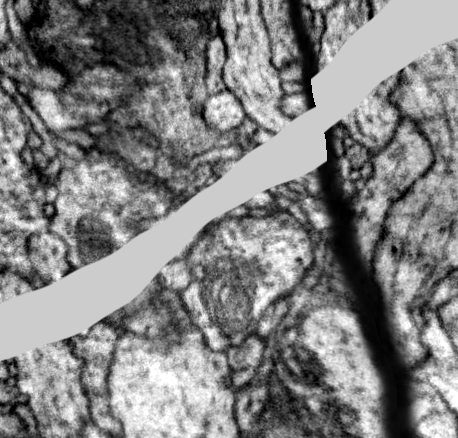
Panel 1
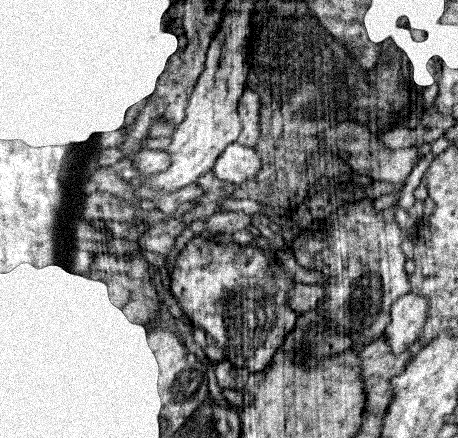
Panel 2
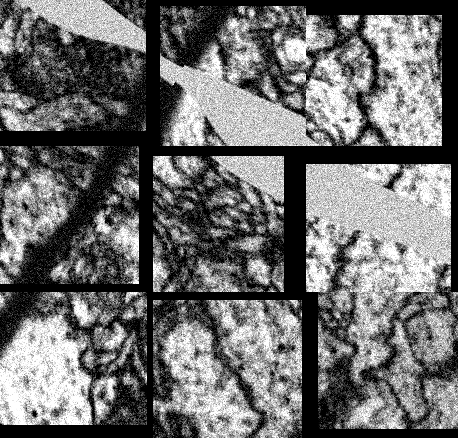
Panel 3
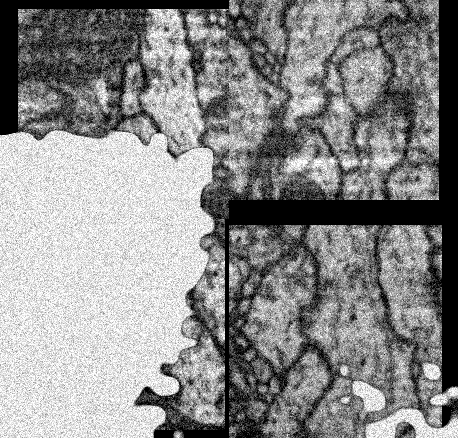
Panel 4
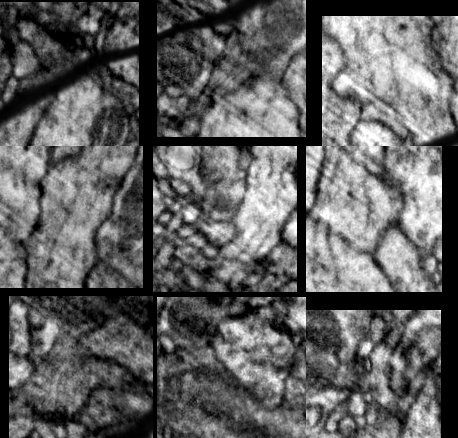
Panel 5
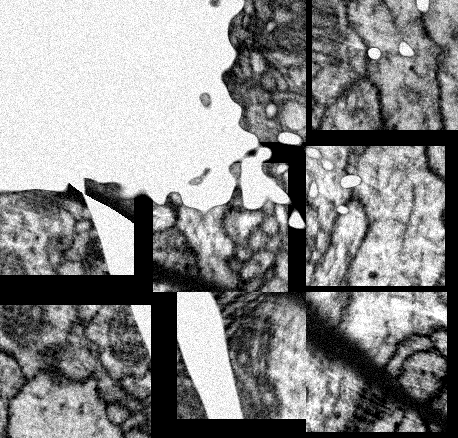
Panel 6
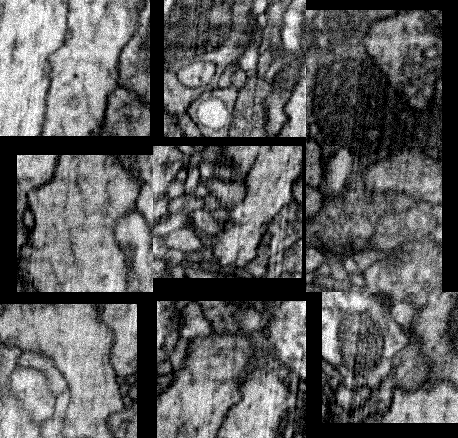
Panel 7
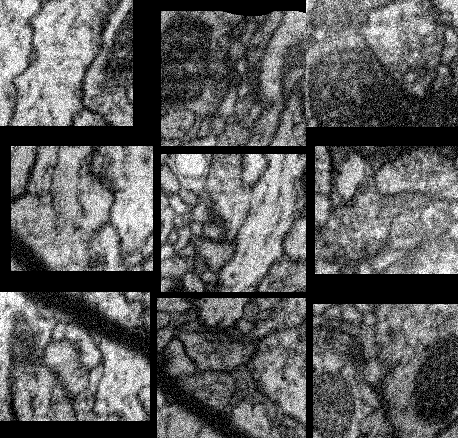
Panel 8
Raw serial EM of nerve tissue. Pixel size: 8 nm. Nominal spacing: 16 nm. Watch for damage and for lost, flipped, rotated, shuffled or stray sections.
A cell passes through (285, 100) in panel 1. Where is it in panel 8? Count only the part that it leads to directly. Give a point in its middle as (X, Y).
(216, 255)

